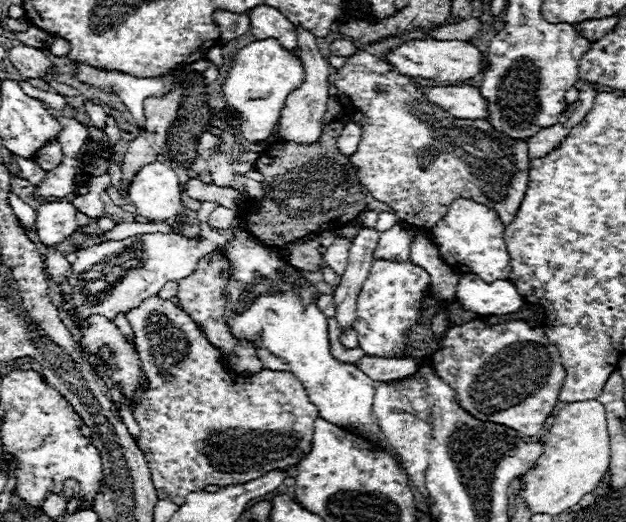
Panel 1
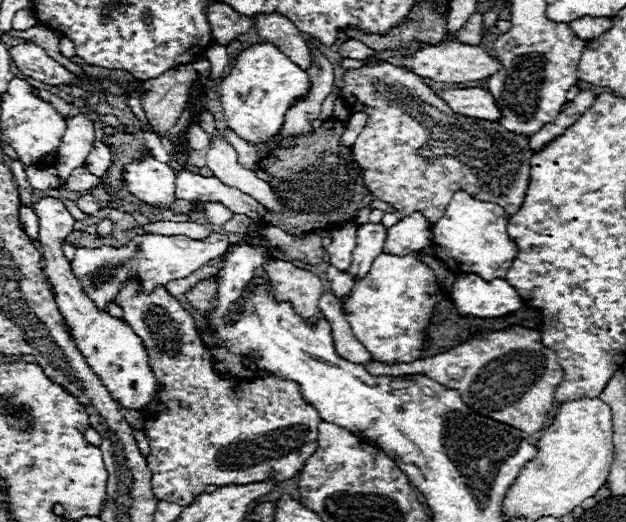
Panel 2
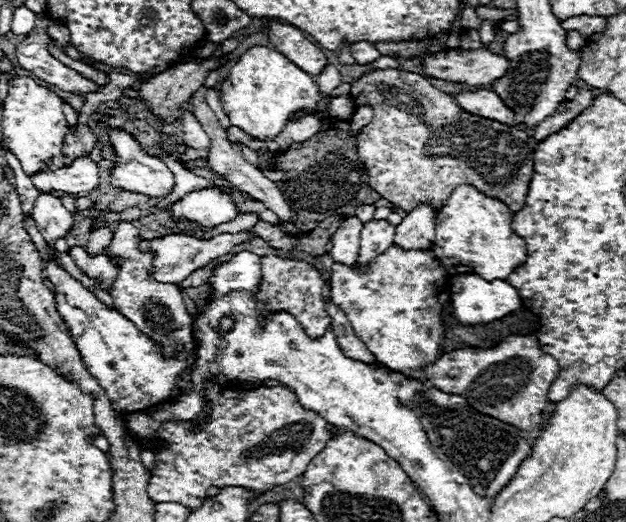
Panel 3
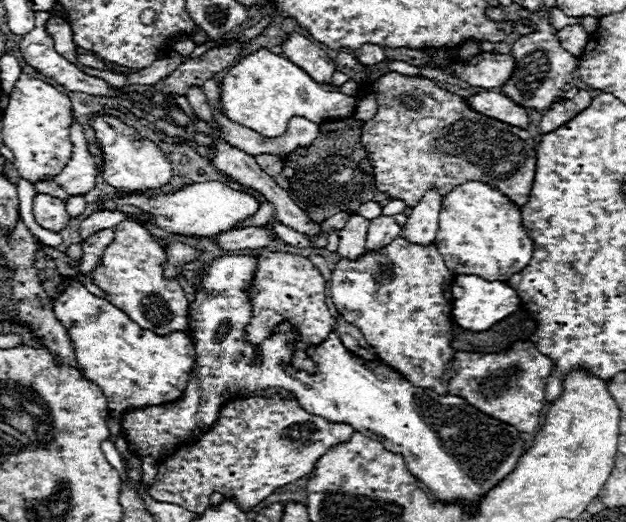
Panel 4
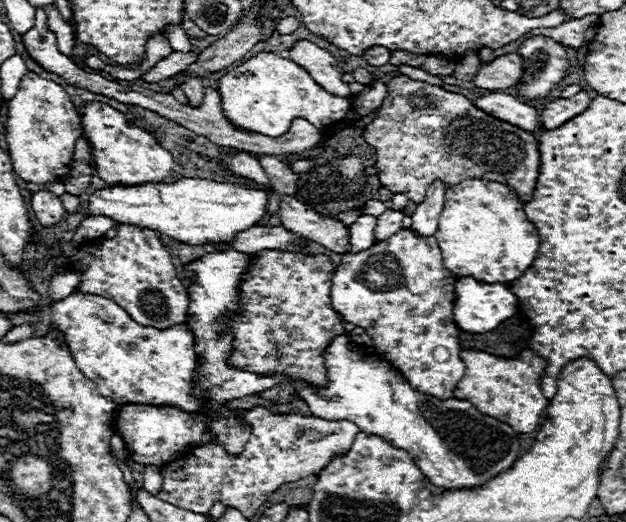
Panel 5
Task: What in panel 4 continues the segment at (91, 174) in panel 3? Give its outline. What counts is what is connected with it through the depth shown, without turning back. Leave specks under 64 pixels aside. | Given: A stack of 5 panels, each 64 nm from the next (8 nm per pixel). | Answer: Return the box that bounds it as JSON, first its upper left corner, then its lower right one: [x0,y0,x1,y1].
[50,122,98,196]

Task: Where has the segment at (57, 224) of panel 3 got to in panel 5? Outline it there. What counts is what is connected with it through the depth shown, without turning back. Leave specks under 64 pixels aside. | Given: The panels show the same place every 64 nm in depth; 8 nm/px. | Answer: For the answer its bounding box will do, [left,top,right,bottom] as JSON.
[30,190,64,226]

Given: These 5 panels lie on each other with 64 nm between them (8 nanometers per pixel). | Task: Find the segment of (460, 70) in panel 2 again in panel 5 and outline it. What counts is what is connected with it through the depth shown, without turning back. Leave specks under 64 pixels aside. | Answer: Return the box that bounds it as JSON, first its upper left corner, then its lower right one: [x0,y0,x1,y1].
[474,54,524,90]

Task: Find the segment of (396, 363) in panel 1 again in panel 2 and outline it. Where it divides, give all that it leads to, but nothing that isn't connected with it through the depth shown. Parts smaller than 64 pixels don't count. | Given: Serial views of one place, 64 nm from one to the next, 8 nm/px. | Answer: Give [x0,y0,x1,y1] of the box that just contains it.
[366,326,562,434]

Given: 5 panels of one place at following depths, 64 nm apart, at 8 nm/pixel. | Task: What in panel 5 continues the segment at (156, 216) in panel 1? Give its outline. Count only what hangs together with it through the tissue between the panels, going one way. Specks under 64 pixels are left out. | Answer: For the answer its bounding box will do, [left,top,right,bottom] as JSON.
[82,100,172,184]

